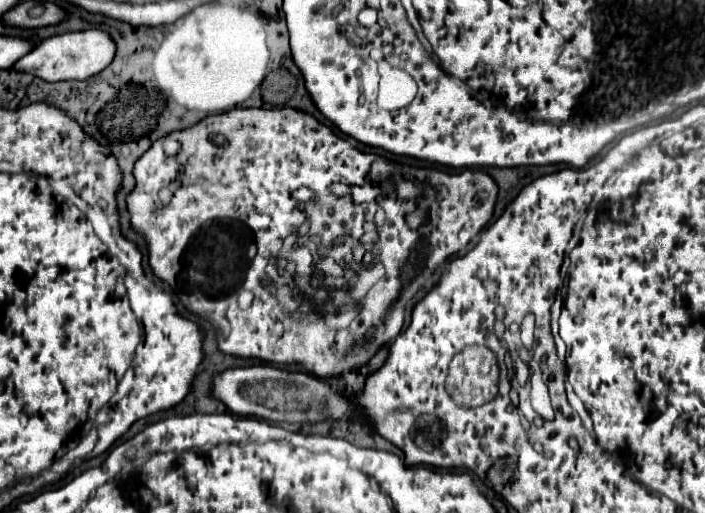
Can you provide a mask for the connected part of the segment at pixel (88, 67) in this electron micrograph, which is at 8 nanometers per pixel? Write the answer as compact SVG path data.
M83 30L83 32L65 32L57 36L49 36L33 46L21 60L13 64L13 70L27 72L47 82L61 80L85 80L85 76L93 76L93 72L101 72L109 60L113 60L113 40L103 30Z

